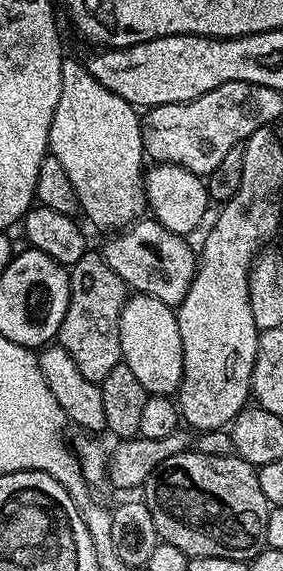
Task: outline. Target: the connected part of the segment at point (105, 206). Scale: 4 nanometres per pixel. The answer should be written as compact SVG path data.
M73 60L63 64L63 88L59 92L59 104L55 108L55 116L51 120L49 133L49 153L63 164L63 172L67 172L71 180L71 188L75 188L75 196L80 213L86 214L101 230L117 232L128 228L146 213L145 176L147 173L147 155L141 139L143 118L138 107L133 106L123 96L115 96L103 84L91 76L84 65Z

